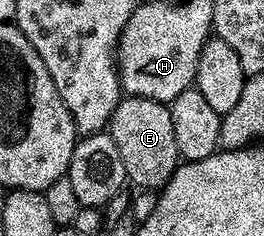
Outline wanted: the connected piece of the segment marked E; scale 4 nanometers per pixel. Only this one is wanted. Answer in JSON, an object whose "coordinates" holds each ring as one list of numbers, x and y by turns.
{"coordinates":[[122,97,111,116,107,132,115,140,115,148,119,148,126,179,132,185,134,182,137,190,160,191,162,186,169,183,169,177,177,170,181,153,175,144,175,128,171,124,171,112,166,103]]}

